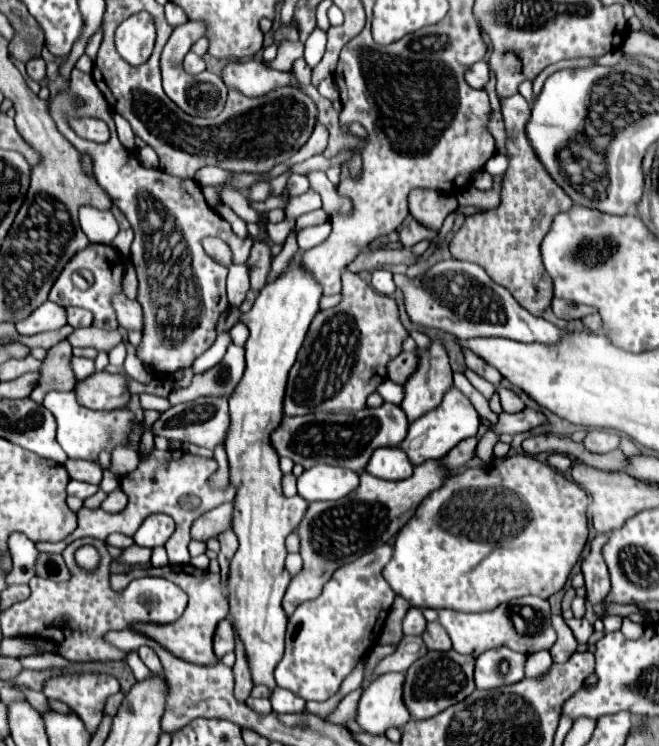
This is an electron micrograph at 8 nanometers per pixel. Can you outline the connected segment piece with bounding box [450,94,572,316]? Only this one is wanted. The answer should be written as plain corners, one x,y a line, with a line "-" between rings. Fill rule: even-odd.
520,94
500,98
500,110
506,126
506,156
508,170
502,176
500,204
482,214
466,216
464,226
456,232
450,242
450,252
456,260
474,262
482,266
488,276
508,288
514,300
528,312
542,316
542,312
552,304
552,280
542,266
540,242
548,234
552,220
560,212
572,208
572,200
562,192
562,188
548,176
544,166
534,156
528,138
524,134
526,120
530,116
528,102

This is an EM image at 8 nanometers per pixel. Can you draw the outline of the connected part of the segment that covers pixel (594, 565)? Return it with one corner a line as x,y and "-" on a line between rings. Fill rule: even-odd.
596,534
590,542
590,550
582,560
582,574
586,578
586,600
596,606
610,592
610,576
602,558
602,546
608,540
608,534

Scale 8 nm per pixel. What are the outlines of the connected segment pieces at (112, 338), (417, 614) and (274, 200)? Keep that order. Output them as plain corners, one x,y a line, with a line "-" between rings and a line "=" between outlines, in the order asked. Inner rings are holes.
88,326
88,328
80,328
80,330
74,330
68,338
66,338
72,346
92,346
96,350
104,350
108,352
110,348
114,348
122,336
118,330
114,332
108,332
108,330
98,330
94,326
=
410,608
408,614
404,616
404,622
402,622
402,630
404,634
422,634
426,628
426,620
422,616
422,612
418,608
=
274,196
268,198
264,202
252,203
251,206
255,210
258,210
258,212
262,213
262,212
269,212
270,210
275,208
282,208
284,210
288,201
289,201
289,197

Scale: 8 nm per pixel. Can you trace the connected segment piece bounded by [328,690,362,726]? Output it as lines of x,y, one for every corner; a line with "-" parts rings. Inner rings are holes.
354,690
354,692
350,692
348,696
344,696
342,702
338,704
338,708
330,714
328,720
334,722
334,724
342,724
342,726
344,726
344,722
346,722
348,718
354,720
354,716
356,716
356,704
358,704
358,700
360,700
360,694
362,694
362,690

